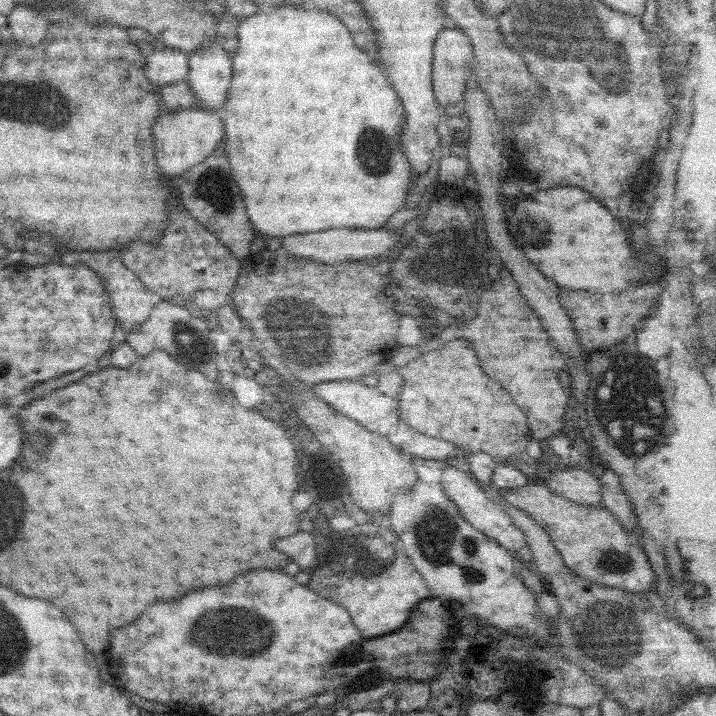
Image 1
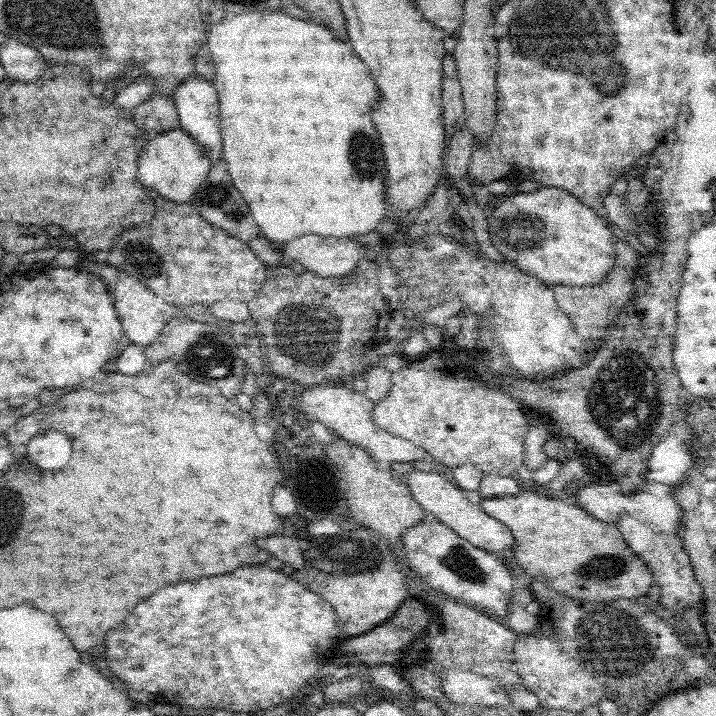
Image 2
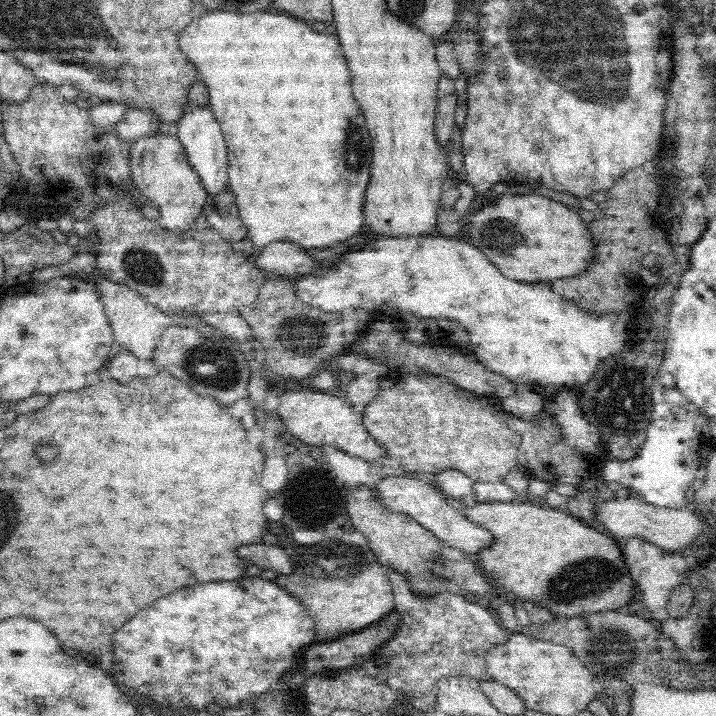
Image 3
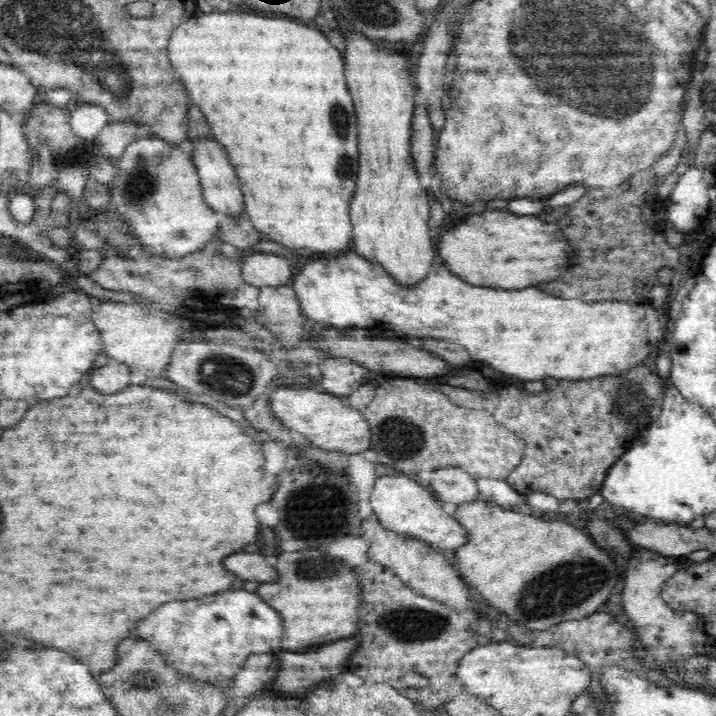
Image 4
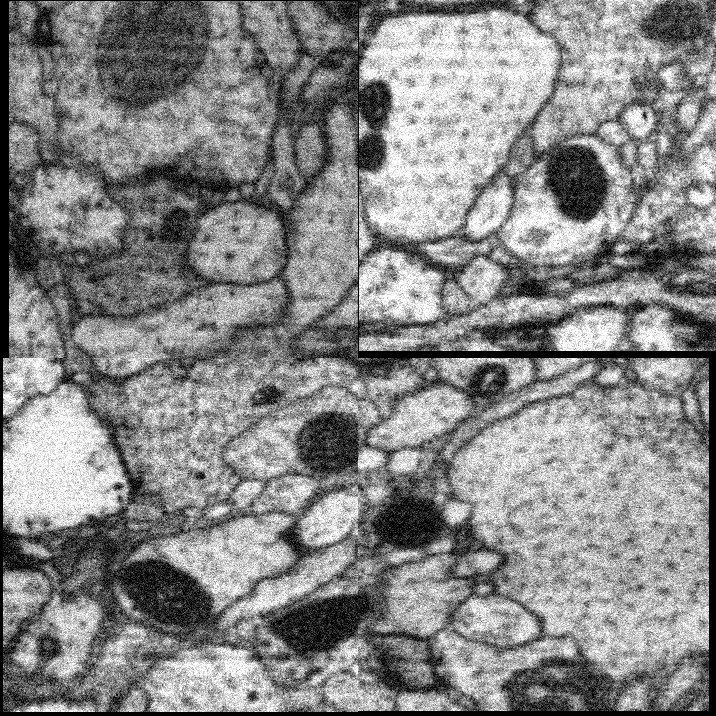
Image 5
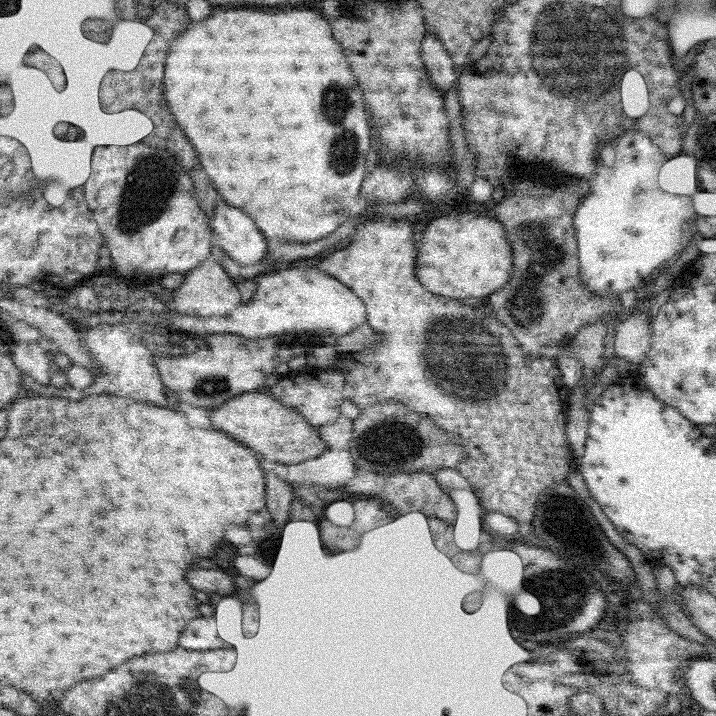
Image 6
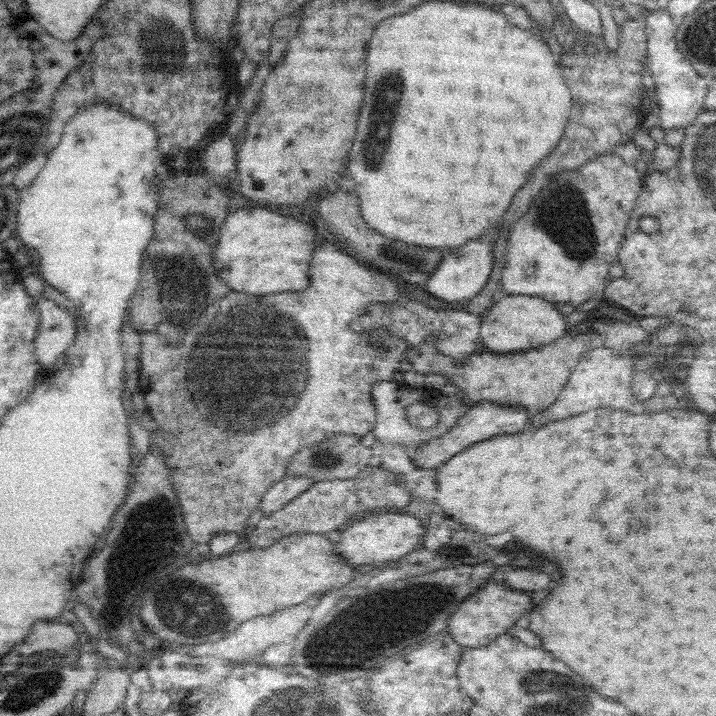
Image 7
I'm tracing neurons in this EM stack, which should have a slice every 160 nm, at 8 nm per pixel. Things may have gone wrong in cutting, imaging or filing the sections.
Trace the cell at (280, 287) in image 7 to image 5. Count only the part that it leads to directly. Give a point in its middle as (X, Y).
(239, 242)

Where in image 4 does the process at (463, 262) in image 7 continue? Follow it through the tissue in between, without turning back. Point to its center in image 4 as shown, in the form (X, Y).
(222, 191)

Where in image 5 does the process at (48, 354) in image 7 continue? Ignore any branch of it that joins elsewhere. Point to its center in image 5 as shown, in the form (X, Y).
(197, 325)

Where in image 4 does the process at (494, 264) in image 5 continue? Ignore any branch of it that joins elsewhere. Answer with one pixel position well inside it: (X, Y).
(262, 270)

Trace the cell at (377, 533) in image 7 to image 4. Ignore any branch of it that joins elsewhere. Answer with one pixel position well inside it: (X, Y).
(401, 505)

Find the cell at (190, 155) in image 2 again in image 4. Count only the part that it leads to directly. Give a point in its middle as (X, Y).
(158, 188)

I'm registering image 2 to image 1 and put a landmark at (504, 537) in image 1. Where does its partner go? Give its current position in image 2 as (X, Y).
(505, 539)

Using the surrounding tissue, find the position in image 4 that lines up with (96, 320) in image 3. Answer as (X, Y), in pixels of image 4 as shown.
(92, 324)

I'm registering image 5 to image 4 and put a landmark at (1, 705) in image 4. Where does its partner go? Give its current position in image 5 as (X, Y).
(700, 706)

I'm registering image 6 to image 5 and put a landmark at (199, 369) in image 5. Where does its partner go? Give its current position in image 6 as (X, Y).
(516, 373)

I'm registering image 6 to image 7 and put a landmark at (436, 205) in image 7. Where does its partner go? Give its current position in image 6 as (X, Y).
(277, 195)

